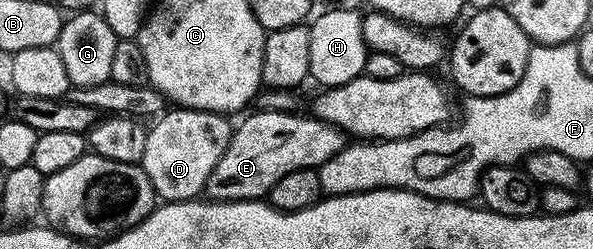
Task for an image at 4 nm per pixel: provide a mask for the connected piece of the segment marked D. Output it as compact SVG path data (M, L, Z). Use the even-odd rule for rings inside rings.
M179 107L178 112L167 111L149 125L144 154L140 163L148 182L152 182L154 195L159 201L193 200L201 197L206 183L216 170L216 162L228 150L232 124L221 112L201 112L195 108Z

